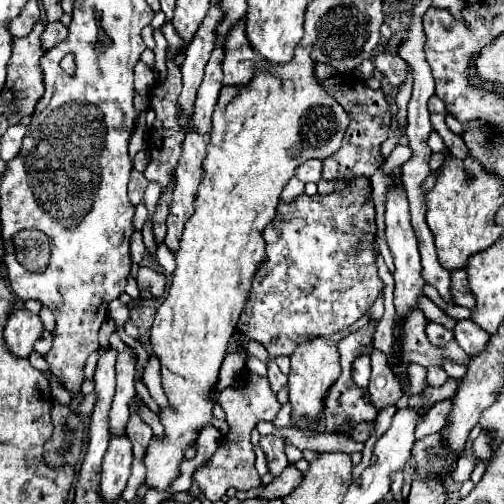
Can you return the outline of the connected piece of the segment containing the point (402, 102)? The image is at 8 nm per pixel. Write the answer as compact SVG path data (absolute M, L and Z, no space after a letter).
M408 67L408 78L403 86L399 87L395 102L398 107L396 119L401 130L405 130L407 124L407 106L411 97L413 86L412 69Z

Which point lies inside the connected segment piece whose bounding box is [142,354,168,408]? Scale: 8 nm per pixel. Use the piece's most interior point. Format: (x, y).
(151, 377)

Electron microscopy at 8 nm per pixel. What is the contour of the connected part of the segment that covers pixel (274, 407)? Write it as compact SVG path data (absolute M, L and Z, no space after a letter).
M244 371L228 389L224 389L218 397L218 403L222 405L226 413L226 421L230 425L230 433L222 439L216 453L212 455L208 467L200 467L194 473L194 481L202 487L206 497L210 501L218 501L230 488L237 491L249 491L260 487L260 475L254 469L254 451L250 443L250 431L256 427L260 419L274 419L280 411L280 403L274 395L274 391L268 385L266 377L260 377L256 373Z

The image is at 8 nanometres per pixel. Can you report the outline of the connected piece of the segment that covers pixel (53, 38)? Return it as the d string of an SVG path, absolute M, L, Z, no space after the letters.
M60 21L46 23L46 29L42 33L42 49L50 49L50 47L66 41L66 35L68 35L68 29Z

